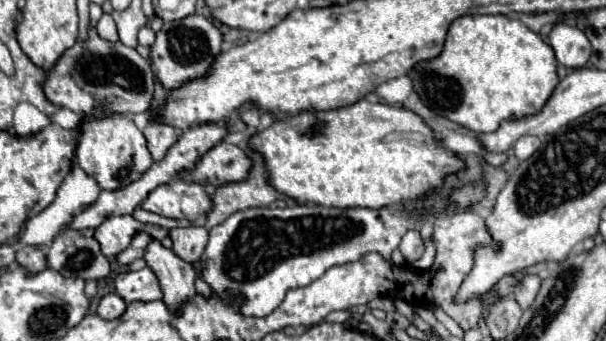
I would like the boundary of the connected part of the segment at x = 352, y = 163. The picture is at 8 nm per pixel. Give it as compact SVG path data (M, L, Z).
M361 99L353 105L329 111L305 111L289 115L285 119L275 119L271 127L257 131L249 139L249 147L257 151L267 167L269 185L273 185L281 195L295 199L297 203L315 203L323 207L369 207L381 209L393 203L405 203L409 199L421 199L429 191L443 185L443 177L459 167L463 161L445 147L435 145L433 131L425 121L403 107L393 107L385 103L369 103Z

